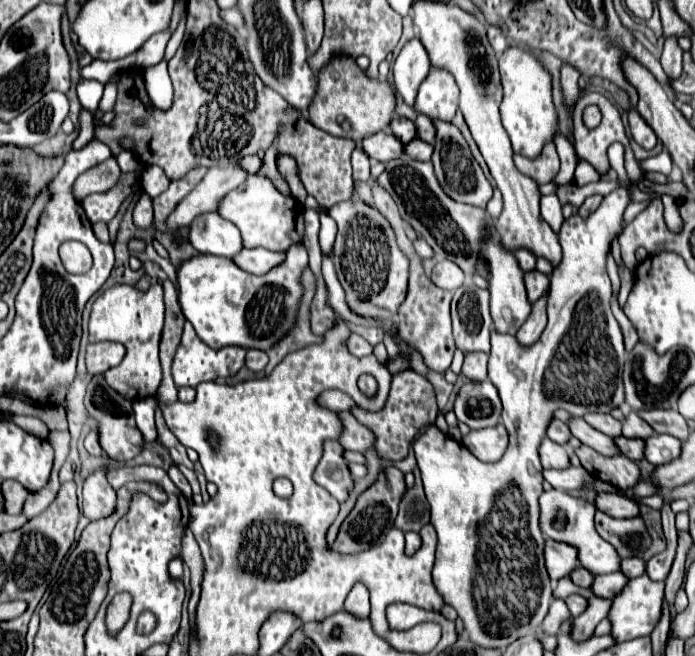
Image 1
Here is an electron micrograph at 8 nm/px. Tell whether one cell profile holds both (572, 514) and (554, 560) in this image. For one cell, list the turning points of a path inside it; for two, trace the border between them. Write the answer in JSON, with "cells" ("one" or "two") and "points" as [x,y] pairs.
{"cells":"two","points":[[545,539],[556,540],[558,543],[565,543],[569,544],[570,547],[575,547],[577,549],[578,565]]}

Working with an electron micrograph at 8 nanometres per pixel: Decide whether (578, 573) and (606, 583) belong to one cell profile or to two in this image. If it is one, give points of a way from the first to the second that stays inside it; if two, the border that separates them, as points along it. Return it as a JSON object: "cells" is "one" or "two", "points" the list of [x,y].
{"cells":"two","points":[[590,588],[590,583],[592,583],[594,575]]}

